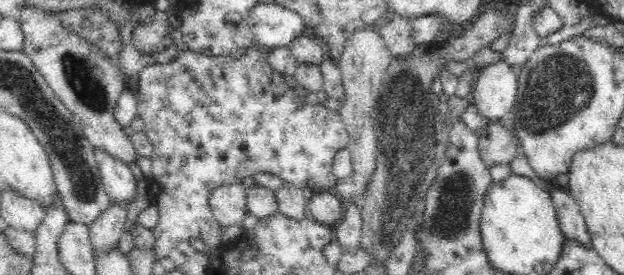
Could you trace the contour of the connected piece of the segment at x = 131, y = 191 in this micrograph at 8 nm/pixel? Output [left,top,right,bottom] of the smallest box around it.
[94,147,137,207]

